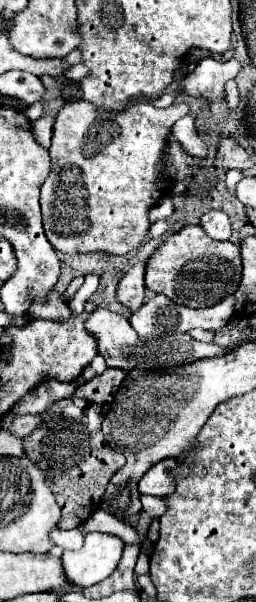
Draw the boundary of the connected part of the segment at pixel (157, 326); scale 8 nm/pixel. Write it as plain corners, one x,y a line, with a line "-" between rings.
156,295
148,303
144,303
136,313
132,313
130,325
134,327
138,337
144,339
144,337
160,337
160,335
168,335
168,333
184,333
184,331
190,331
194,327
222,329
232,319
232,315
234,315
234,295
228,295
218,305
212,305
206,309
190,309
184,305
176,305
166,295

